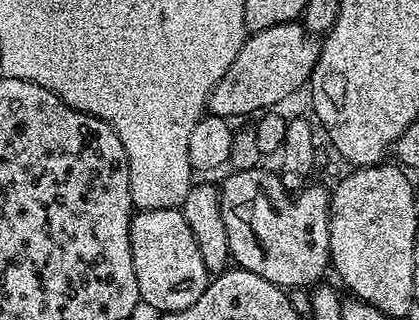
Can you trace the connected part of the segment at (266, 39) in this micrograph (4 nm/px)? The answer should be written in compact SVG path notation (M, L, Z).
M300 21L275 24L266 30L258 30L246 37L239 48L239 56L223 72L223 76L209 93L207 110L214 118L234 120L240 114L268 111L276 102L289 98L304 87L317 63L321 51L318 39Z

